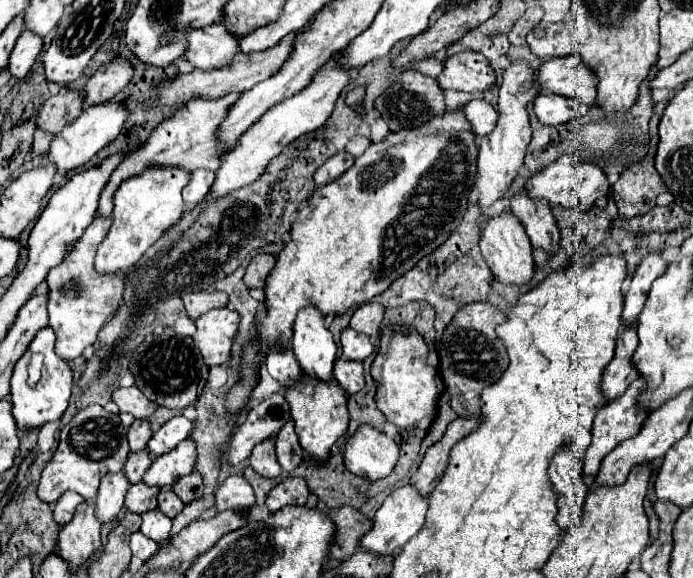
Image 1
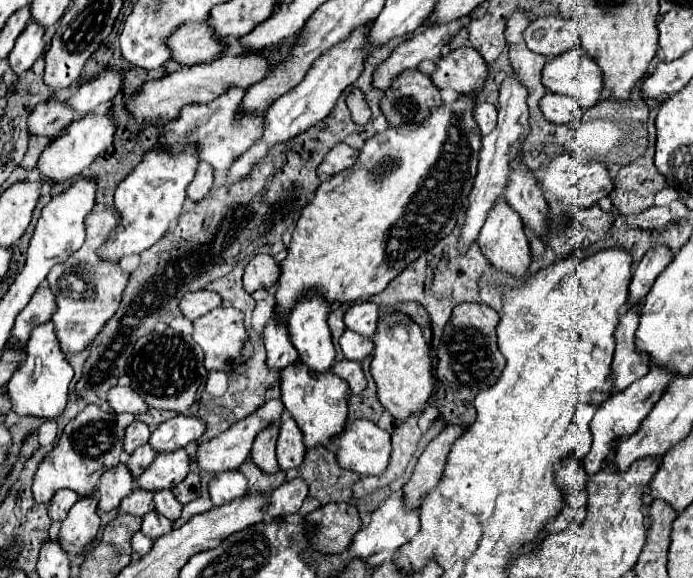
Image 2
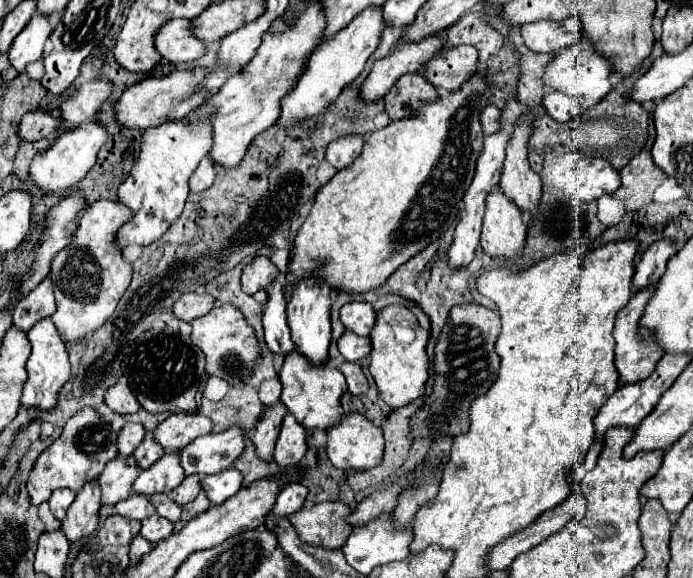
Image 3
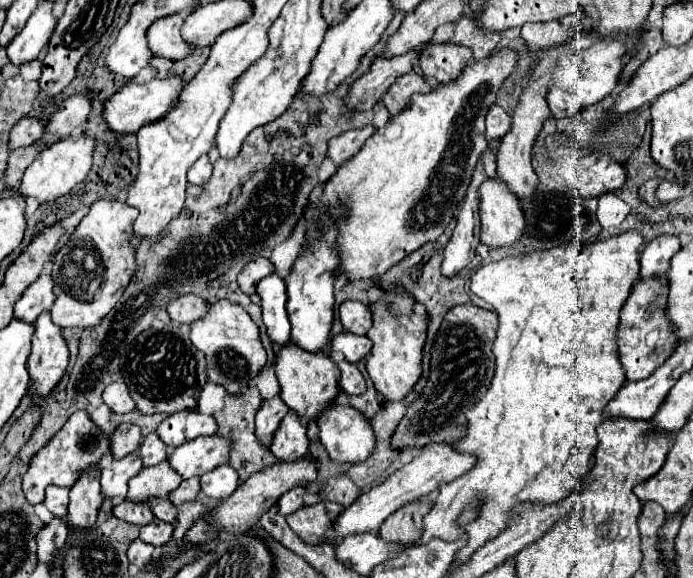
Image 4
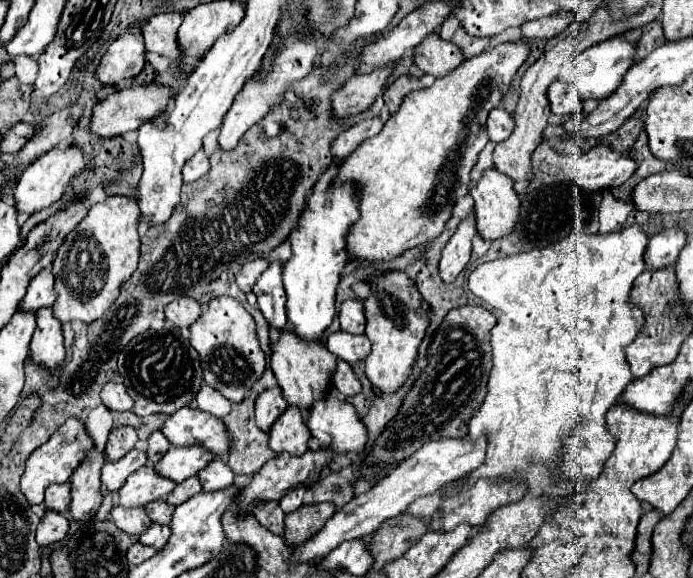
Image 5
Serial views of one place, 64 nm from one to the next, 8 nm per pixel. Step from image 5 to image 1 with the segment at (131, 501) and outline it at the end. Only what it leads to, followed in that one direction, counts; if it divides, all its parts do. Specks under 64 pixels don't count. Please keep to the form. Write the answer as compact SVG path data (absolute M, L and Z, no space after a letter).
M188 438L180 446L176 446L172 452L162 454L160 458L154 458L152 466L144 474L144 484L148 486L172 486L178 478L190 474L194 470L196 462L196 446Z

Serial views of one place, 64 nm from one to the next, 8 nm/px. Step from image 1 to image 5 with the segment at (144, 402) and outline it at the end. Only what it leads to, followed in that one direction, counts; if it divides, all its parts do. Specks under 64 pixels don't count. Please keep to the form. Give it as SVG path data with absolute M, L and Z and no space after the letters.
M108 382L108 384L104 384L104 388L100 392L100 398L102 398L102 404L106 408L116 410L116 412L126 412L134 404L122 382Z

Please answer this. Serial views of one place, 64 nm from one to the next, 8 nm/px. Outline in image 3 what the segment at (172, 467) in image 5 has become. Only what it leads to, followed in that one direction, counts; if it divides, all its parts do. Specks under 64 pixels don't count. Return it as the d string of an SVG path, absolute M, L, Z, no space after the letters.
M230 428L220 434L206 434L192 440L180 454L180 466L184 474L216 474L234 464L234 460L244 450L244 432L240 428Z

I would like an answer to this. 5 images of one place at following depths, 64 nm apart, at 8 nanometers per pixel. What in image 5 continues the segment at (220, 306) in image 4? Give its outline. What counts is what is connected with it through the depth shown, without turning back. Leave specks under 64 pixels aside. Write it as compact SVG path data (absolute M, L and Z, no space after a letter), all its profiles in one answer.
M220 296L208 302L206 310L190 326L190 344L200 354L204 382L230 402L244 400L252 384L264 372L266 360L256 338L254 318L232 296Z

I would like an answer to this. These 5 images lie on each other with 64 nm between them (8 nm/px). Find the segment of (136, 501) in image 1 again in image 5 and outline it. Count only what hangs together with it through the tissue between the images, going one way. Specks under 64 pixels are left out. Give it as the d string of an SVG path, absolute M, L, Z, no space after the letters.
M112 508L112 522L126 534L140 536L152 522L144 508Z

